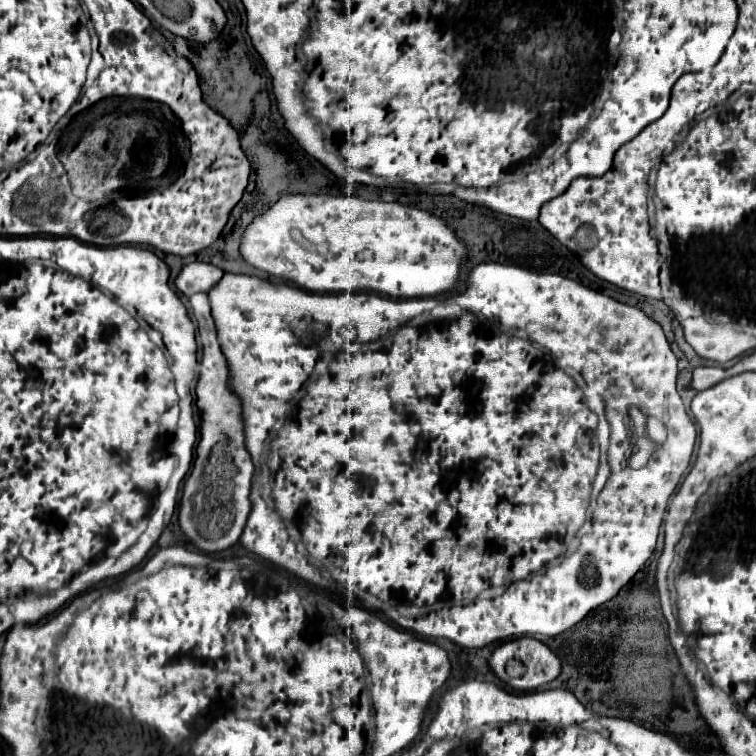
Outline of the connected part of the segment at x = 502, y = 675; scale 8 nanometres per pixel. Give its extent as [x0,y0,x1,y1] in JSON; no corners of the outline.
[489,637,561,691]

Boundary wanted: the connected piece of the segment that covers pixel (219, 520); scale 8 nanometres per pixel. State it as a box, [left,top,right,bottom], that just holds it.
[179,293,253,553]

